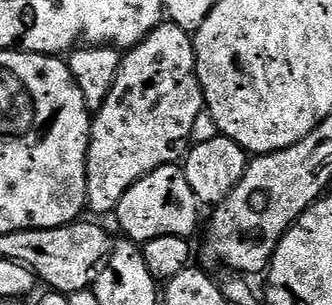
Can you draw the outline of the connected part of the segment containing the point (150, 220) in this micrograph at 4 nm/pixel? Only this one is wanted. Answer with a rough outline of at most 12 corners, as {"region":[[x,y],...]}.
{"region":[[179,164],[146,175],[118,203],[129,241],[191,238],[202,206]]}

